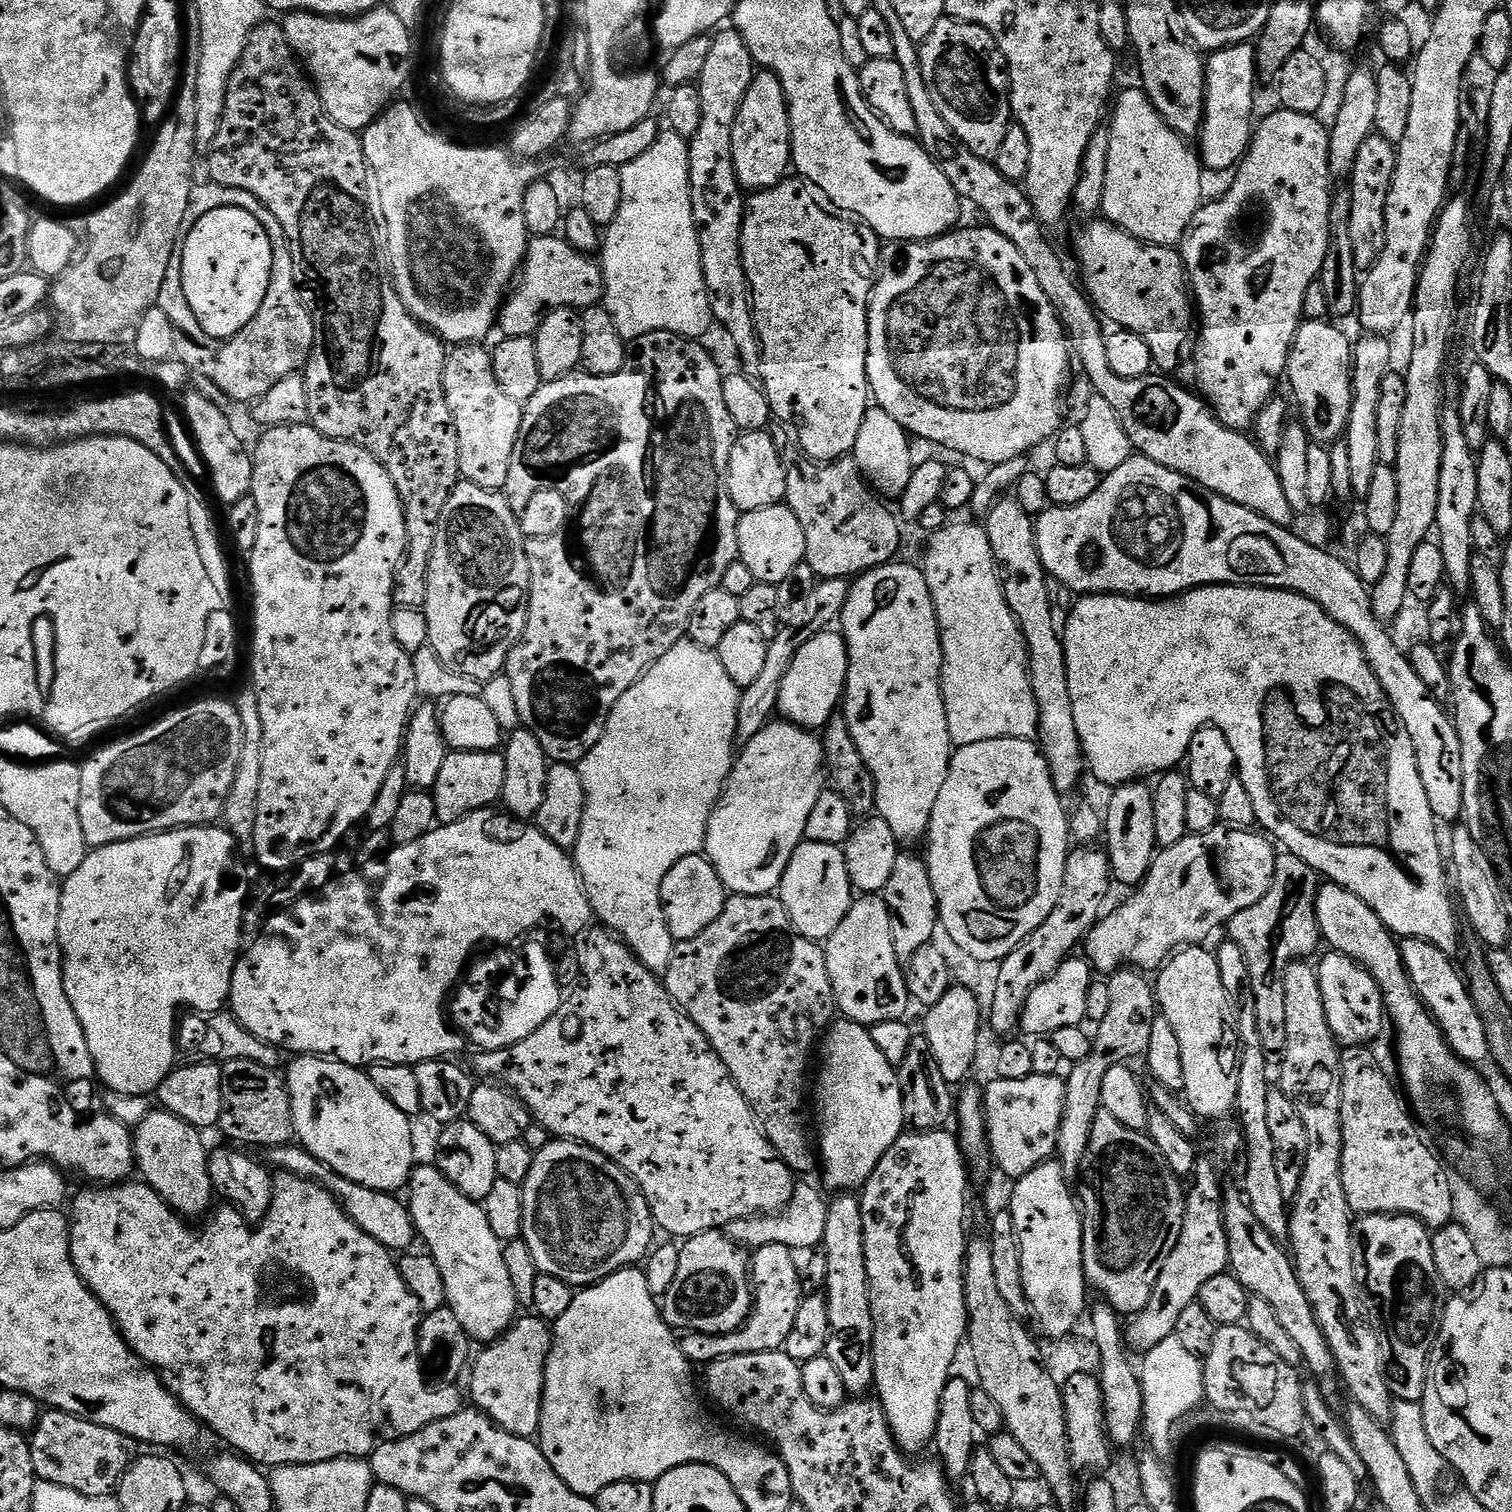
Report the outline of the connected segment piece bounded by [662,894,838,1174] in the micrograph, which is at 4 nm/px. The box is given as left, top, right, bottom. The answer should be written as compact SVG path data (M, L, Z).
M732 894L729 895L728 901L724 904L722 914L718 914L718 918L714 918L714 922L710 922L710 926L706 926L706 930L702 930L702 934L698 934L698 938L677 940L673 943L672 953L670 954L670 966L666 966L666 970L662 973L662 979L664 988L670 994L670 998L675 1002L676 1007L683 1010L692 1019L694 1026L698 1026L698 1030L702 1030L702 1034L708 1039L710 1046L718 1054L718 1058L722 1058L730 1078L738 1086L742 1098L746 1098L746 1102L756 1116L760 1129L762 1129L765 1138L770 1142L770 1146L774 1146L774 1150L779 1154L780 1160L793 1174L812 1172L815 1168L817 1171L818 1156L814 1151L813 1137L812 1140L808 1137L808 1120L804 1117L804 1091L807 1088L809 1091L810 1088L808 1063L811 1060L813 1063L814 1053L817 1051L824 1033L828 1031L838 1012L836 995L832 989L830 974L826 970L826 958L824 957L823 947L817 941L806 938L796 929L790 914L784 908L784 903L775 895L738 896Z

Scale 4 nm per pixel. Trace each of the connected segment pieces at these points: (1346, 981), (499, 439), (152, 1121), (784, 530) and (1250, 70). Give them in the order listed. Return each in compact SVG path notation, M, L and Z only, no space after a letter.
M1325 951L1320 964L1315 965L1318 982L1322 986L1322 1002L1326 1006L1326 1022L1344 1048L1375 1045L1375 1040L1386 1028L1384 996L1378 982L1354 958L1341 952Z
M477 342L449 347L442 386L454 418L454 430L458 430L461 477L474 486L499 492L506 486L506 478L510 478L510 458L514 454L514 442L518 442L518 430L522 430L524 405L498 386L491 351L484 346Z
M151 1110L134 1128L136 1168L148 1184L185 1218L200 1216L214 1201L214 1189L208 1169L209 1145L204 1145L201 1129L163 1110Z
M781 502L741 515L738 522L738 550L739 560L750 569L757 582L778 585L790 578L790 570L794 570L794 566L805 563L806 534L802 534L802 526L794 510Z
M1251 43L1217 48L1207 57L1204 65L1204 121L1200 123L1198 155L1201 165L1209 173L1235 169L1248 153L1254 131L1252 111L1256 108L1256 80L1256 50Z

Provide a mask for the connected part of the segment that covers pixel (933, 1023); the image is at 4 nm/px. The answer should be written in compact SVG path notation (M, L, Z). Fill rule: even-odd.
M954 986L923 1015L922 1036L934 1054L934 1062L938 1062L938 1070L942 1070L942 1078L946 1078L950 1085L963 1085L963 1080L971 1074L972 1067L976 1064L976 1051L980 1048L980 1004L976 1001L975 994L968 988Z

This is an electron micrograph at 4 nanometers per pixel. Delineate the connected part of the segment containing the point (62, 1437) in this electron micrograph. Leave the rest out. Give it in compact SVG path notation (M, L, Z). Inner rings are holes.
M48 1410L45 1413L37 1419L30 1432L37 1480L54 1482L66 1486L66 1490L78 1490L78 1494L87 1496L113 1495L128 1467L136 1461L137 1440L69 1412Z

